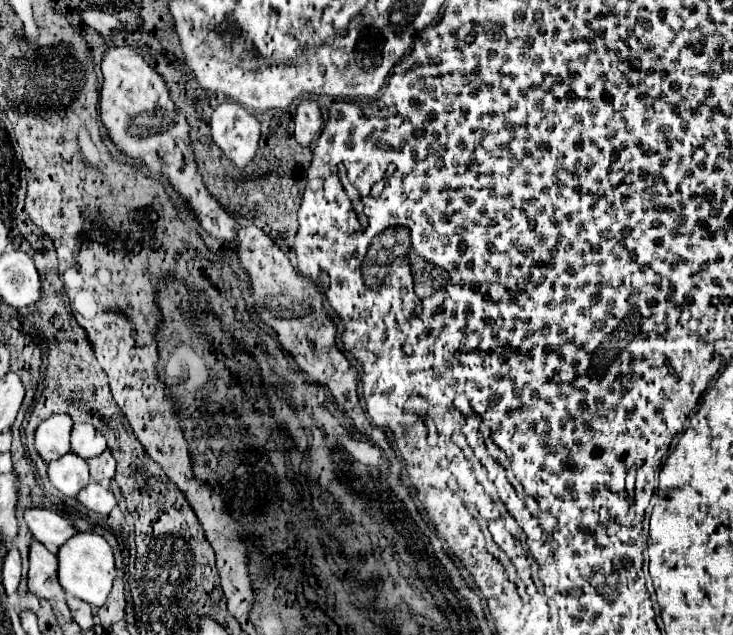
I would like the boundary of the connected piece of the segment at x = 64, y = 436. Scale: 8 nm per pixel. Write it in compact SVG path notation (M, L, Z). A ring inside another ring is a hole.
M56 414L46 418L36 428L36 450L46 460L58 460L60 456L70 452L70 432L72 418L66 414Z

